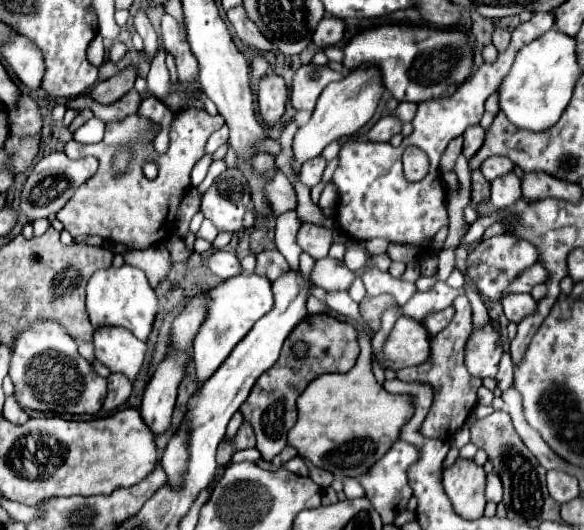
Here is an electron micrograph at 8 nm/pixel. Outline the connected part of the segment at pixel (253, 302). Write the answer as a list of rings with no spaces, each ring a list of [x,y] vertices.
[[[256,273],[252,275],[236,275],[232,279],[226,279],[224,283],[218,283],[208,291],[208,305],[206,305],[206,319],[202,321],[196,337],[194,337],[194,361],[198,371],[198,383],[208,377],[208,373],[216,371],[216,365],[228,357],[228,353],[236,347],[240,337],[252,329],[252,325],[272,309],[272,289],[268,277],[260,277]]]

